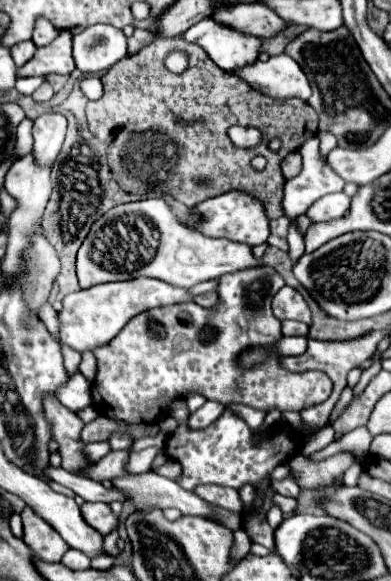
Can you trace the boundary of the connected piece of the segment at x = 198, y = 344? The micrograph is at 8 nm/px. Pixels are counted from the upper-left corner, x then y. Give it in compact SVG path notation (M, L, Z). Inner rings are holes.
M270 267L246 269L218 279L218 305L204 309L190 303L176 303L172 307L154 307L152 311L142 311L132 317L128 325L104 347L94 349L98 359L98 375L92 385L94 407L106 417L114 417L126 423L156 423L168 415L170 403L186 393L198 391L206 399L220 403L246 403L262 411L280 409L280 411L300 411L302 407L316 405L328 399L330 379L324 373L292 373L280 367L281 357L270 357L264 363L253 367L253 383L250 371L244 371L236 365L240 351L252 345L270 345L282 337L280 321L272 315L270 301L274 293L284 287L284 279Z

